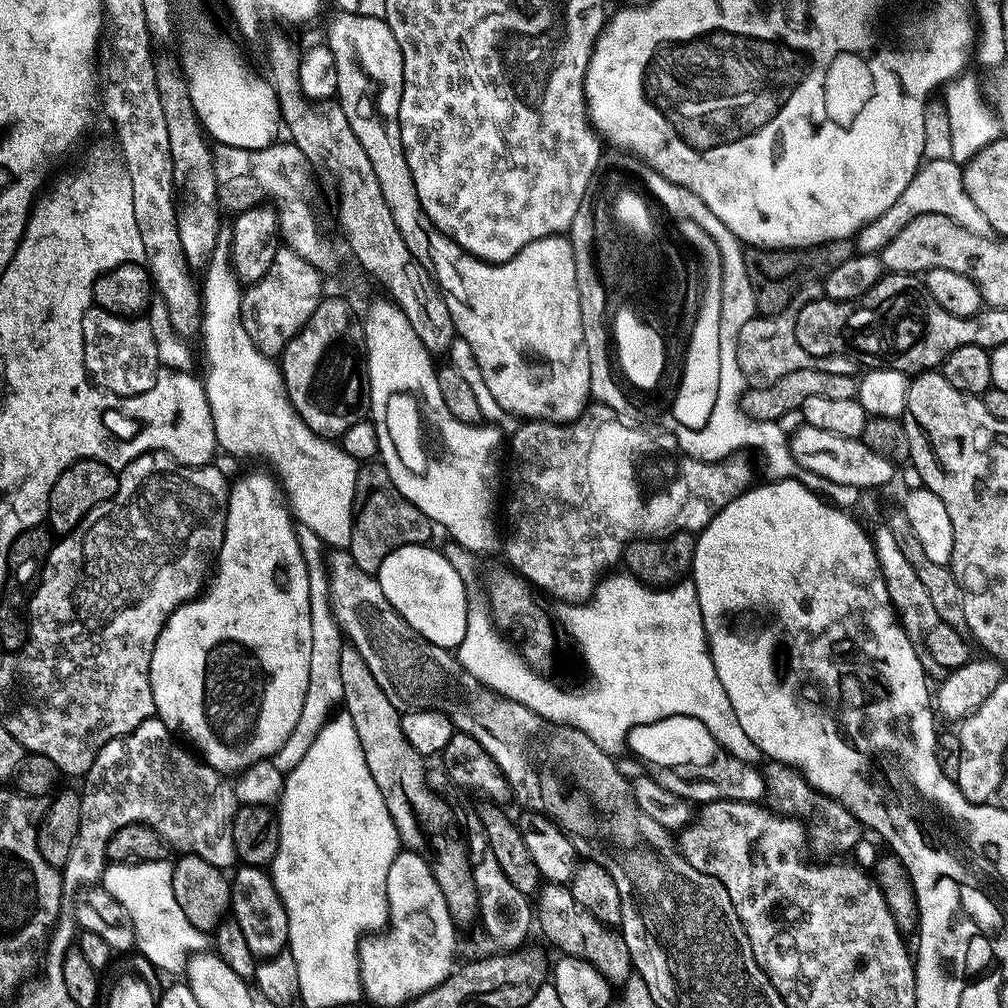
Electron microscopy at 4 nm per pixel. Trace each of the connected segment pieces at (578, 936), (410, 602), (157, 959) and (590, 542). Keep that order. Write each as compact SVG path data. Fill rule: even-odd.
M545 883L536 898L534 920L538 925L538 932L540 928L541 934L557 948L557 953L590 962L590 966L598 969L613 986L623 986L628 981L634 969L623 935L615 927L602 923L598 918L594 918L594 914L578 906L572 896L571 887Z
M428 544L402 546L390 554L380 564L378 579L382 594L398 610L398 614L422 638L449 650L459 648L462 638L466 638L468 621L468 592L464 589L465 577L454 570L443 551L432 549Z
M168 860L145 864L109 863L104 870L102 886L114 899L122 902L122 906L126 906L126 914L130 914L132 929L136 932L139 955L161 973L183 973L189 956L209 947L209 937L197 930L186 914L182 914L182 906L178 906L178 898L174 898L172 864Z
M599 402L589 403L577 420L568 424L552 424L548 420L530 420L521 423L521 428L512 436L512 493L508 501L503 501L502 512L508 515L508 537L503 537L502 552L508 555L508 560L519 575L525 577L529 584L535 586L541 593L549 592L560 600L569 600L572 606L580 606L593 597L596 585L615 564L621 563L624 548L631 540L658 540L662 536L672 536L676 532L699 534L713 520L717 512L721 512L731 500L747 492L752 480L752 468L743 460L740 454L733 455L723 462L712 463L700 461L693 456L686 456L679 447L674 446L671 435L651 432L648 428L635 428L635 423L616 415L613 408L607 408Z

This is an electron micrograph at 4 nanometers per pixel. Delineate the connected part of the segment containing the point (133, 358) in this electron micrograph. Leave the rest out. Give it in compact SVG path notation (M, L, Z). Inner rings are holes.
M95 306L88 308L82 318L82 346L89 377L103 391L114 395L142 394L152 387L156 373L162 368L154 336L144 318L115 316Z

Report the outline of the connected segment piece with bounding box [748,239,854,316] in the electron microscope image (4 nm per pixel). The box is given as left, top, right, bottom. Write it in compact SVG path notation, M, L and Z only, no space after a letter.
M851 239L831 240L825 244L816 244L813 248L793 248L791 250L760 250L756 255L755 264L748 269L748 277L754 290L756 307L765 316L775 316L789 307L792 299L799 294L800 288L807 284L823 282L830 270L842 266L854 254Z

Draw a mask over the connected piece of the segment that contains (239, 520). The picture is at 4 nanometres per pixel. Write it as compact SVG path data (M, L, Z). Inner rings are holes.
M256 472L231 485L224 541L214 564L214 575L203 594L170 614L166 626L162 626L162 634L158 634L158 642L150 658L150 690L154 694L156 716L173 734L184 735L183 739L199 753L204 763L221 774L241 774L258 762L271 760L282 742L290 738L290 730L298 726L298 714L302 714L302 702L306 702L306 690L310 686L310 578L306 574L306 558L302 558L302 550L298 546L294 517L286 507L285 497L277 481L271 475L268 476Z

